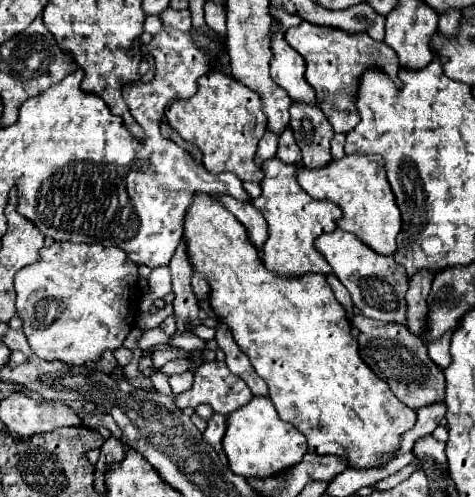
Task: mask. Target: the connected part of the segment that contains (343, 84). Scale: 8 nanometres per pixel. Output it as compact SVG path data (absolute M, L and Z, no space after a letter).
M302 21L298 27L290 27L284 35L286 43L304 57L306 81L314 87L320 107L336 133L348 133L360 121L354 107L354 95L358 89L358 77L364 69L380 67L392 77L394 83L398 81L396 73L400 63L396 51L392 47L386 47L384 41L378 43L376 39L370 39L370 35L350 35L342 29L322 27L308 21Z

